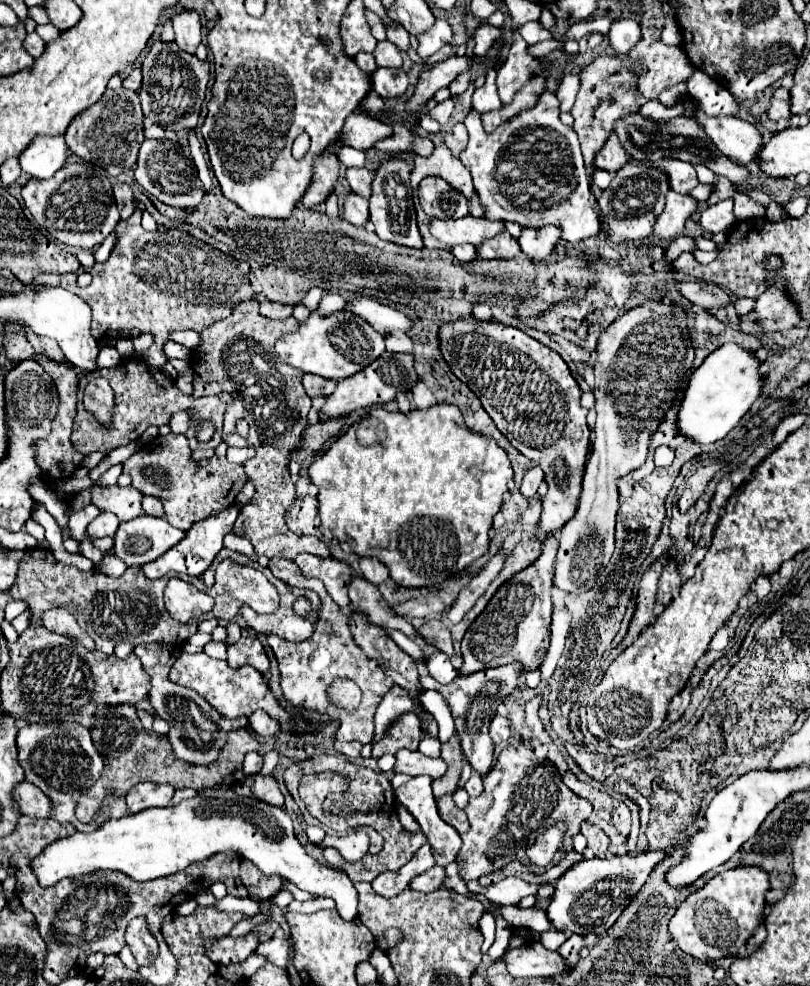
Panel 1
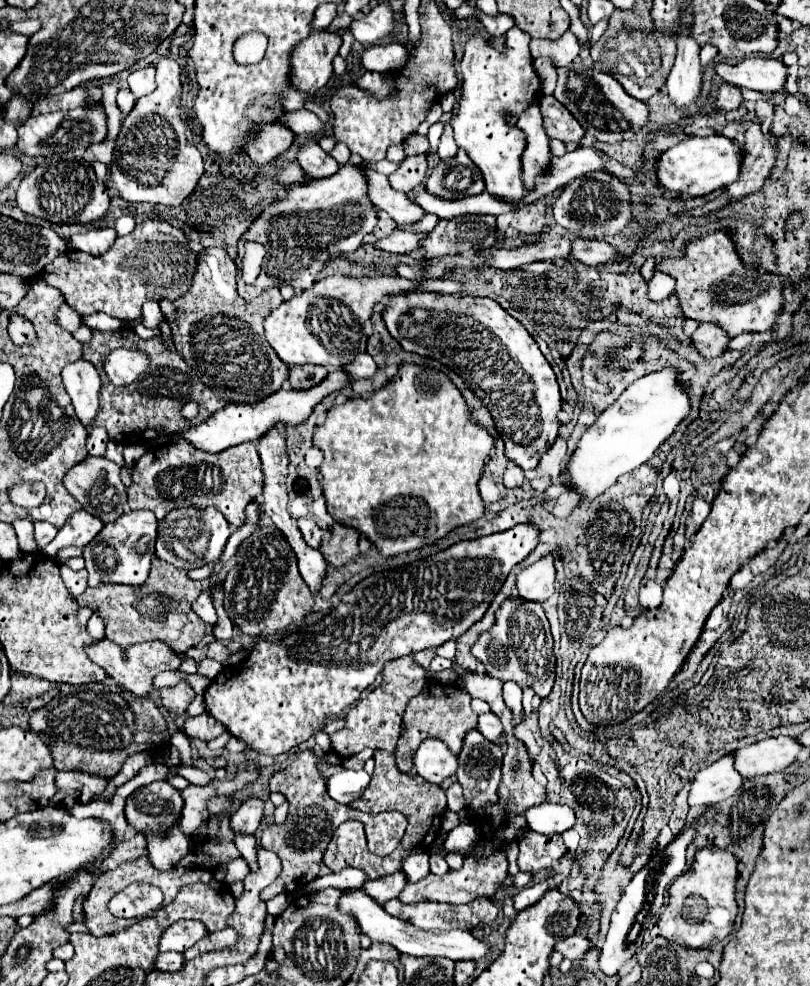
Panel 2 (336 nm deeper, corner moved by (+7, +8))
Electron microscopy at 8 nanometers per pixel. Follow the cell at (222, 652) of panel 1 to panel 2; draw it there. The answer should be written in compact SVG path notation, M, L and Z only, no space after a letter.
M204 659L204 661L198 663L198 673L206 675L210 679L214 679L220 671L222 671L222 665L218 661L214 661L214 659Z

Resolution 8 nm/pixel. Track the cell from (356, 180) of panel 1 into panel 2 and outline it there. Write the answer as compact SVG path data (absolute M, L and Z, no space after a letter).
M336 143L336 147L334 147L334 151L330 153L340 165L346 165L348 163L348 159L350 159L350 149L344 145L344 143Z

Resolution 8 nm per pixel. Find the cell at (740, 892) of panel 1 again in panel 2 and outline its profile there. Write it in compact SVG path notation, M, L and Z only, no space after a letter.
M720 847L700 849L694 857L692 867L682 873L668 889L670 901L660 915L658 927L662 937L680 947L704 949L722 941L734 927L738 913L736 905L736 879L738 879L738 859Z

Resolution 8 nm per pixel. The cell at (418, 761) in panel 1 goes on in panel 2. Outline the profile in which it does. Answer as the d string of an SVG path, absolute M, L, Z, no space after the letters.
M428 739L422 741L416 751L414 769L426 781L442 783L444 779L456 775L458 759L446 749L446 745L440 739Z

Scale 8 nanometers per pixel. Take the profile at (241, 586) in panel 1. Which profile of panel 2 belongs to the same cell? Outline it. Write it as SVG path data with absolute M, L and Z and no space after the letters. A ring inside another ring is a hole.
M154 557L146 583L142 585L100 583L96 587L88 587L82 595L74 597L74 601L80 607L90 607L94 613L102 617L106 625L106 637L116 645L132 647L142 641L162 639L168 645L172 645L176 653L182 655L188 649L196 647L206 635L206 625L200 619L196 619L196 613L192 611L192 603L200 593L202 593L202 583L190 579L188 571L176 569L174 565ZM176 593L184 593L184 601L180 603L180 609L172 613L172 597L176 597Z

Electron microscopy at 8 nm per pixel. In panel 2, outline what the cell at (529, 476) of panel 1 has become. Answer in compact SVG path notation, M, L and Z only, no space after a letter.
M510 465L504 473L504 485L506 487L518 487L524 483L524 471L518 467L518 465Z

